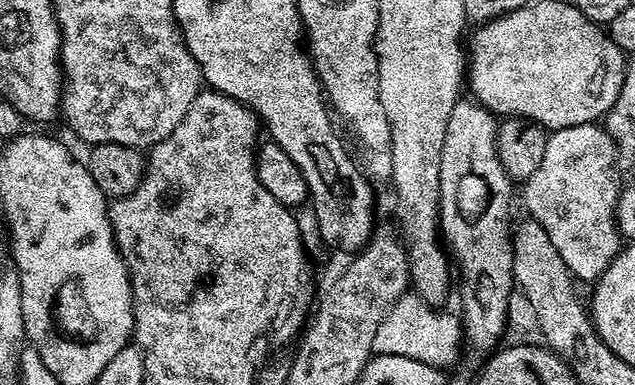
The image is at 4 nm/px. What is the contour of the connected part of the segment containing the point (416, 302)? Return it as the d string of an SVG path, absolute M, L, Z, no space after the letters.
M407 293L395 301L395 305L383 317L379 329L375 333L373 349L379 355L395 357L411 357L411 361L423 361L423 365L431 365L438 369L446 369L463 351L463 328L460 314L445 309L434 309L425 303L416 293Z

